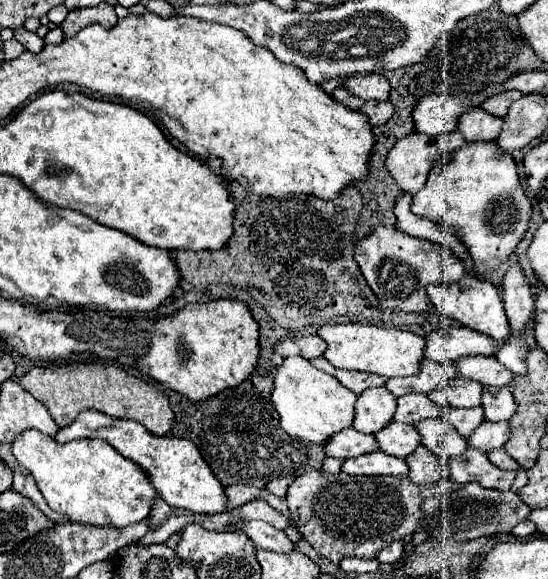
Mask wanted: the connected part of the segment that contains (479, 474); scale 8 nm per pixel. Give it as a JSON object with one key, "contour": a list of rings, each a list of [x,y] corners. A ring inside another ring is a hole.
{"contour":[[[468,447],[462,455],[452,457],[452,461],[448,459],[446,469],[450,471],[450,477],[458,483],[470,483],[476,481],[486,489],[498,489],[498,491],[510,491],[514,479],[516,479],[516,471],[502,471],[496,469],[496,465],[492,465],[486,457],[486,453],[482,453],[480,449]]]}

